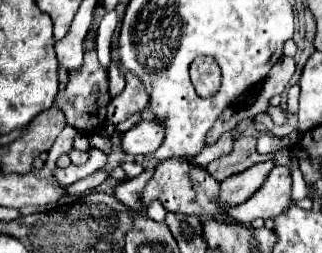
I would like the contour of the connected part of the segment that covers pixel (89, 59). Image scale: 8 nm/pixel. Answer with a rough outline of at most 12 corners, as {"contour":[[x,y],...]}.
{"contour":[[85,51],[83,67],[69,73],[67,91],[55,105],[67,125],[91,133],[105,121],[111,97],[107,71],[95,51]]}

